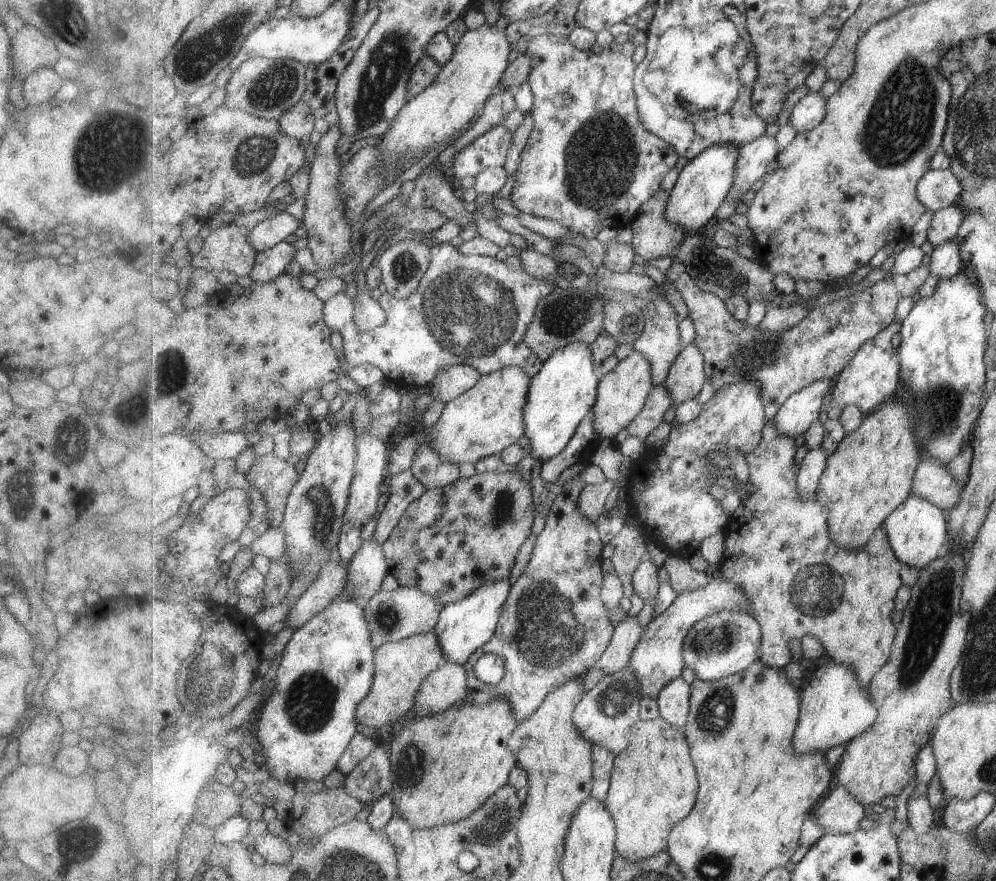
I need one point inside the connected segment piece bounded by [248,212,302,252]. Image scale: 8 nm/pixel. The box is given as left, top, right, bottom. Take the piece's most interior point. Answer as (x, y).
(268, 233)

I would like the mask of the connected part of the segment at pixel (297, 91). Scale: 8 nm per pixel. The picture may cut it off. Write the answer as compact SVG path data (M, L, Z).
M255 57L244 62L233 74L227 84L227 106L241 109L249 114L267 120L279 121L281 116L302 100L307 91L306 70L308 66L287 59L268 59Z

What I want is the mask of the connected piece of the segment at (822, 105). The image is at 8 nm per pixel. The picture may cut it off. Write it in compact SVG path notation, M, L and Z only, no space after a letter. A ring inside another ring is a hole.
M809 92L794 106L789 123L798 130L798 134L809 132L823 122L827 111L828 100Z

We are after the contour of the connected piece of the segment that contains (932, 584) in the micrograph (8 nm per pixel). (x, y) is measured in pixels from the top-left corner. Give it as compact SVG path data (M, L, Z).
M954 543L947 548L949 552L944 557L935 559L927 568L920 570L919 578L911 586L912 599L897 627L892 656L868 686L873 704L879 709L879 716L870 729L848 744L835 772L838 785L848 788L865 806L881 804L887 796L894 796L896 799L911 784L911 780L916 778L918 755L923 747L930 744L939 719L955 705L951 700L952 672L965 654L972 614L963 612L960 607L968 556L963 556L965 550Z

